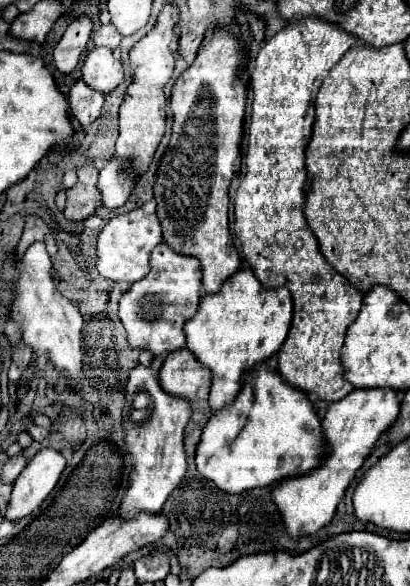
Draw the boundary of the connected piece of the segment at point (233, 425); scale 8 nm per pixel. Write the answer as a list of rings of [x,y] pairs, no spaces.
[[[265,363],[257,365],[245,379],[243,389],[235,403],[227,407],[227,411],[219,411],[215,417],[209,419],[209,423],[203,429],[201,441],[195,451],[195,465],[197,471],[213,481],[223,493],[243,493],[247,489],[255,487],[267,487],[273,485],[285,477],[301,475],[319,465],[319,459],[325,455],[325,445],[321,435],[321,423],[319,417],[313,411],[311,401],[305,393],[299,389],[287,385],[277,371],[271,371]]]

